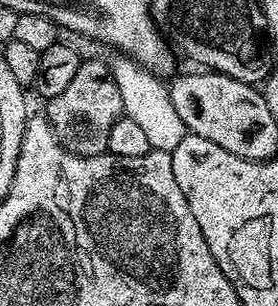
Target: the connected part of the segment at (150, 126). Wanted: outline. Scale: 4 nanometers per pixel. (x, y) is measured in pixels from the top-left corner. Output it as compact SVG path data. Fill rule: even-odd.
M108 49L106 62L110 75L114 75L114 84L122 95L123 116L134 119L134 123L140 124L153 149L171 153L174 147L178 147L178 143L182 143L186 130L182 118L178 116L174 104L171 103L169 86L165 82L160 82L163 80L153 70L145 69L119 49Z

